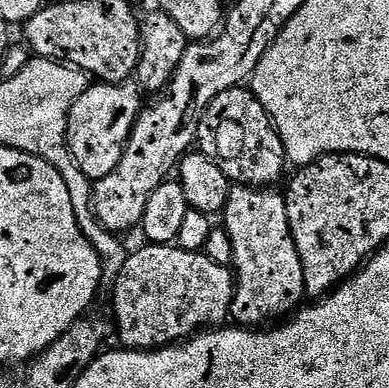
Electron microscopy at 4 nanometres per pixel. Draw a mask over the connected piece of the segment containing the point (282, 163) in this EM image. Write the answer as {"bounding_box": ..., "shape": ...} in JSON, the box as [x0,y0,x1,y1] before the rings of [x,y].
{"bounding_box":[196,87,288,187],"shape":[[[246,87],[226,90],[215,97],[202,117],[196,141],[234,185],[270,187],[288,169],[280,135],[274,130],[264,107]]]}

